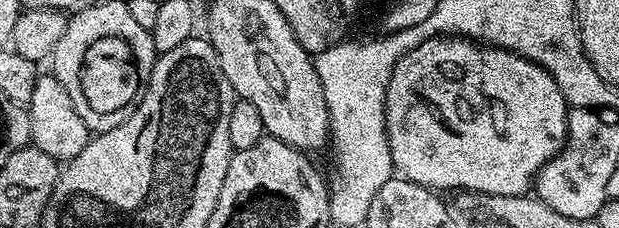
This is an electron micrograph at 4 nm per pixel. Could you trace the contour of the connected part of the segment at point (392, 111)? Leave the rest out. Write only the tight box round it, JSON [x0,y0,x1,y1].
[385,36,570,196]

